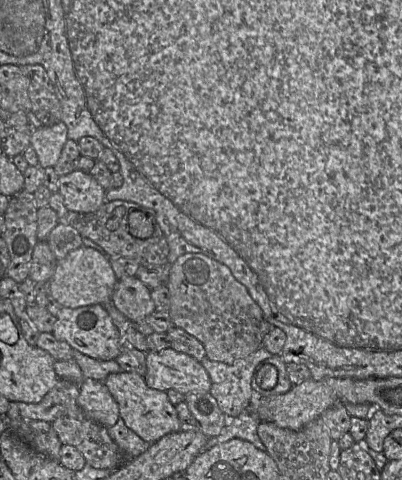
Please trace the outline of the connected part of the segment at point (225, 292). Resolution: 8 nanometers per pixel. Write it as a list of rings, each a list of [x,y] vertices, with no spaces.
[[[201,253],[184,254],[169,265],[166,286],[170,292],[169,314],[174,326],[197,338],[205,348],[206,357],[211,361],[231,364],[249,356],[262,346],[267,334],[267,323],[262,309],[226,265]]]

